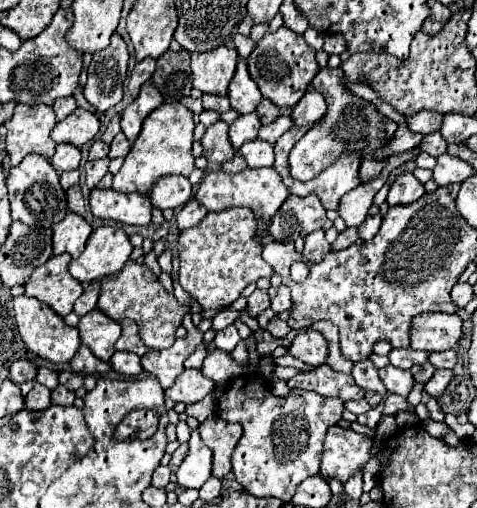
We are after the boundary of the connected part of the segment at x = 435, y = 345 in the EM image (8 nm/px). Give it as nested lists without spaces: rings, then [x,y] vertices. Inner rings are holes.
[[[429,312],[413,318],[411,348],[425,352],[443,352],[461,340],[461,318],[457,314]]]

